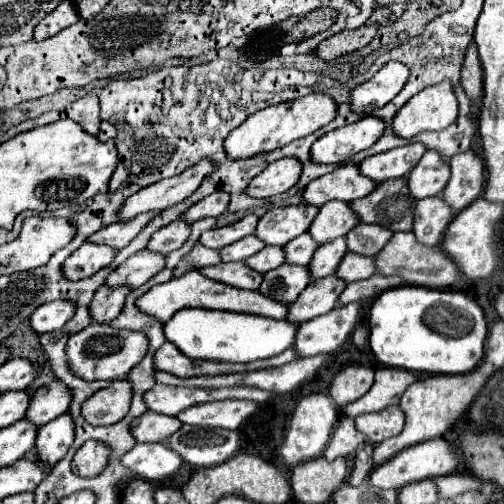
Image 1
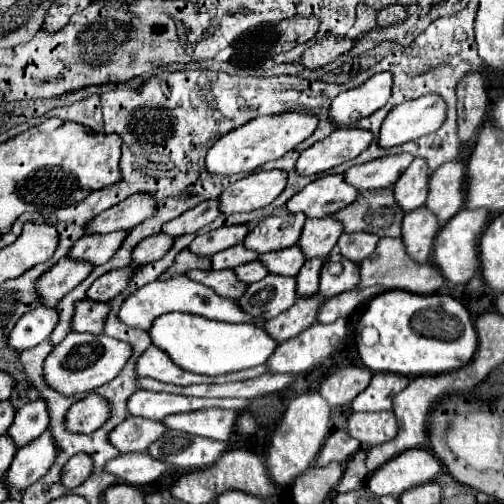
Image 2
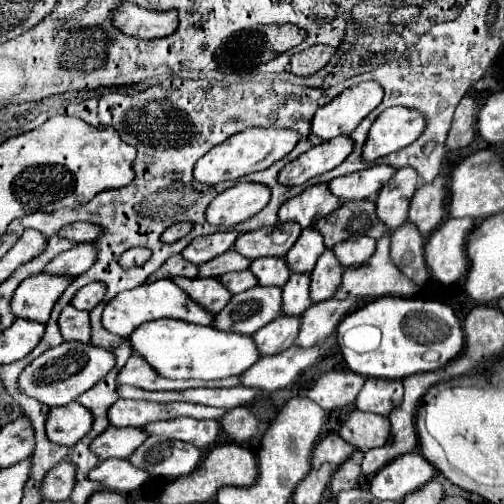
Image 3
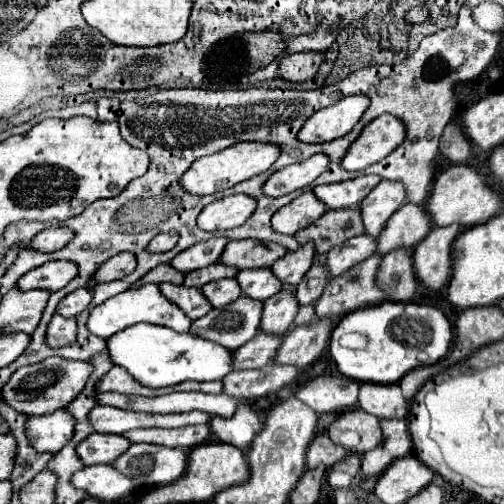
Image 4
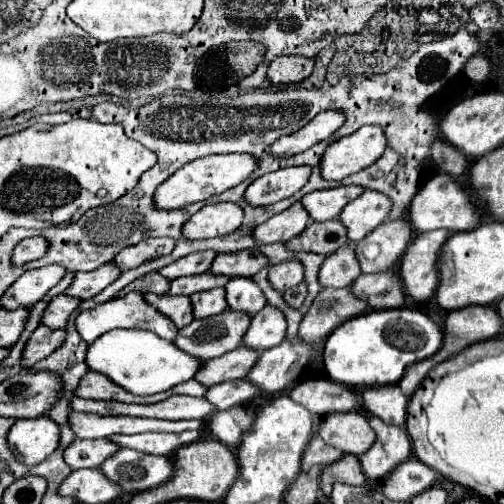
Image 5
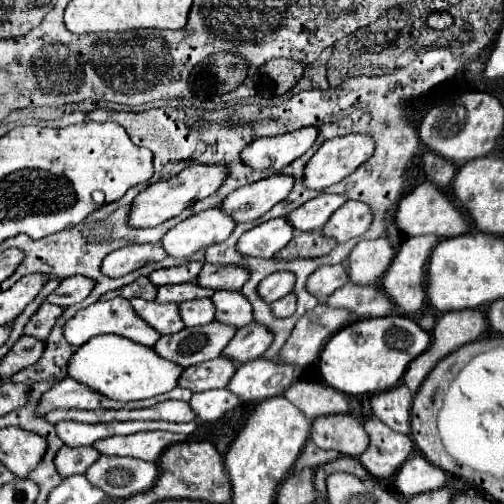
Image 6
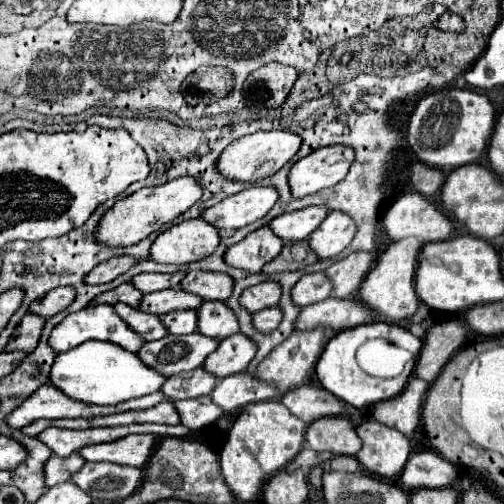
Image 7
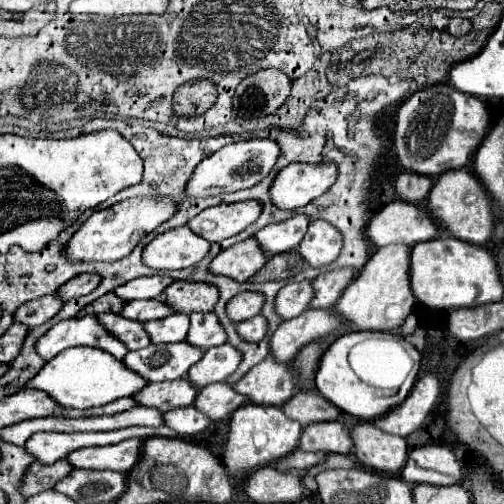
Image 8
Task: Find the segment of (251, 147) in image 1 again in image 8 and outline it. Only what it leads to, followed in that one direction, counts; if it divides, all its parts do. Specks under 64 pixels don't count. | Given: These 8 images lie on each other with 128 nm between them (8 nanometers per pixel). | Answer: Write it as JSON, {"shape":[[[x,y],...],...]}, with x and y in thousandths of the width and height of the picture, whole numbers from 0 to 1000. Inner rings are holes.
{"shape":[[[258,393],[210,417],[190,417],[135,476],[127,488],[127,508],[135,508],[143,520],[230,520],[254,508],[290,464],[310,456],[345,421],[349,405],[337,393]]]}

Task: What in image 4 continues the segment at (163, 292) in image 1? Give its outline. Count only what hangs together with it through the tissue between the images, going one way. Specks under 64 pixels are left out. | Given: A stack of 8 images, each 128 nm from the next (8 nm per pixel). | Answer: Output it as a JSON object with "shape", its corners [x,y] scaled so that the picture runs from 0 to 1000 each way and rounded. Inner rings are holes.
{"shape":[[[290,563],[290,567],[278,567],[278,571],[258,571],[242,583],[230,583],[226,591],[202,599],[198,607],[190,607],[179,627],[175,627],[175,655],[194,667],[194,671],[218,671],[222,663],[254,651],[254,647],[266,647],[266,643],[278,643],[278,639],[290,639],[290,643],[310,643],[310,647],[329,647],[329,651],[341,651],[345,659],[373,659],[381,635],[357,615],[349,611],[341,599],[333,599],[313,567],[306,563]]]}

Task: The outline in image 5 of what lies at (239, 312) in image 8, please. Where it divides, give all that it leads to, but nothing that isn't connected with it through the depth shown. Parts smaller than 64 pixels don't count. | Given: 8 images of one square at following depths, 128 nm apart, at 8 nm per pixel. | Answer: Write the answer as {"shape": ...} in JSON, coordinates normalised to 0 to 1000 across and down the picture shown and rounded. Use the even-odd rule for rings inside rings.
{"shape":[[[571,516],[571,520],[548,524],[532,540],[532,560],[540,563],[544,575],[552,575],[560,583],[571,571],[583,571],[587,563],[595,563],[599,556],[603,556],[603,536],[591,516]]]}

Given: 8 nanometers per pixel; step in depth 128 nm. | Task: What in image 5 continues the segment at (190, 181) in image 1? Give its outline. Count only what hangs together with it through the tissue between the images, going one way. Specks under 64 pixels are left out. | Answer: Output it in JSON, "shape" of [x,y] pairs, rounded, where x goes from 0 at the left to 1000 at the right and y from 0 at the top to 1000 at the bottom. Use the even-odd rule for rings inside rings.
{"shape":[[[52,472],[44,480],[32,484],[28,500],[24,500],[24,524],[28,528],[48,528],[52,520],[75,516],[91,504],[95,496],[95,480],[87,472]]]}

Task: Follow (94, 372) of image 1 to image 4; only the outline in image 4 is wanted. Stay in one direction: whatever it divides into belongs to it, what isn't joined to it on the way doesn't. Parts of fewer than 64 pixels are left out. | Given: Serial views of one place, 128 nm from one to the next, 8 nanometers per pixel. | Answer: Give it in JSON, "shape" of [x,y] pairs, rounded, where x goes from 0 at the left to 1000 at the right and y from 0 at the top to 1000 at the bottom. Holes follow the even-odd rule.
{"shape":[[[103,706],[103,710],[91,710],[75,722],[36,730],[20,746],[16,762],[8,762],[4,790],[20,810],[28,810],[32,817],[52,821],[52,825],[103,821],[151,790],[151,782],[167,770],[179,738],[183,738],[183,726],[175,718],[127,714],[115,706]]]}

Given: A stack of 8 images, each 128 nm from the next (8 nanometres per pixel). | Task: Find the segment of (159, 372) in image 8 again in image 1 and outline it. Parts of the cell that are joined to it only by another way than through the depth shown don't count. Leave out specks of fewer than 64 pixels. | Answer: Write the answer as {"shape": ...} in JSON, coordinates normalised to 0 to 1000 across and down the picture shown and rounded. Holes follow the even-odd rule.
{"shape":[[[560,524],[556,532],[528,540],[524,556],[512,571],[516,583],[540,587],[556,603],[579,603],[595,587],[595,579],[611,567],[615,548],[607,528]]]}

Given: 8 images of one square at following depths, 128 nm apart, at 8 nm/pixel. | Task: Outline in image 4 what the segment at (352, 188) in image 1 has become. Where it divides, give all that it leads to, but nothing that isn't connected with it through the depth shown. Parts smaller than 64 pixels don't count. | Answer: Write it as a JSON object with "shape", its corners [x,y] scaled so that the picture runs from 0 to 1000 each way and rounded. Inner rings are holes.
{"shape":[[[607,377],[599,389],[583,393],[575,405],[556,413],[540,429],[540,456],[552,464],[587,464],[591,456],[619,444],[627,433],[635,433],[647,421],[643,405],[627,397],[619,377]]]}

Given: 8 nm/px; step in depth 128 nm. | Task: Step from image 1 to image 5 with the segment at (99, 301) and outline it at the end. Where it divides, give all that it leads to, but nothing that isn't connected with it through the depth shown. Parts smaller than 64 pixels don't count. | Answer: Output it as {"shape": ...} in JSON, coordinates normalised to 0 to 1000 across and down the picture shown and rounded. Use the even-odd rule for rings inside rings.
{"shape":[[[75,647],[48,687],[44,726],[63,730],[71,718],[99,706],[123,683],[123,675],[127,675],[127,655],[99,655],[91,647]]]}

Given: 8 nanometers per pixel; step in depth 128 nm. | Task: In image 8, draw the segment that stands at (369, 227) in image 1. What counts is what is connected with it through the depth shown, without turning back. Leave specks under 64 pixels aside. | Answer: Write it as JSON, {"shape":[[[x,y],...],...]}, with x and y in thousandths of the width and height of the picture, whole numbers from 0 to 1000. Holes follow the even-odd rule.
{"shape":[[[599,556],[599,560],[571,560],[548,587],[544,595],[544,611],[548,611],[548,623],[560,631],[560,635],[575,635],[575,631],[587,631],[595,627],[607,611],[611,611],[611,599],[619,595],[619,560],[615,556]]]}

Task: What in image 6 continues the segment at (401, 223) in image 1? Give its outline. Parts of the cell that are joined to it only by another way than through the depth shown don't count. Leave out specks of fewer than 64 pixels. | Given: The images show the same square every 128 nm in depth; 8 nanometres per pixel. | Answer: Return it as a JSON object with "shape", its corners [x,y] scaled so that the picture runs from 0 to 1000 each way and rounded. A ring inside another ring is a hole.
{"shape":[[[591,460],[567,492],[560,492],[548,512],[552,516],[583,516],[583,512],[631,512],[647,508],[667,488],[663,476],[647,476],[635,460]]]}

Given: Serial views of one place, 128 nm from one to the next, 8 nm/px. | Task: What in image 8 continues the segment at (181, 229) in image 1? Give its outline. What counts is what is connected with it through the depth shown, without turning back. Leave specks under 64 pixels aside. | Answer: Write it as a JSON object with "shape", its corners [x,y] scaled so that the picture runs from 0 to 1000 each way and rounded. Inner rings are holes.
{"shape":[[[83,587],[71,595],[60,595],[52,603],[44,603],[32,619],[28,619],[28,639],[48,643],[52,651],[67,651],[87,643],[91,635],[99,635],[103,627],[115,623],[115,615],[123,611],[123,595],[111,587]]]}

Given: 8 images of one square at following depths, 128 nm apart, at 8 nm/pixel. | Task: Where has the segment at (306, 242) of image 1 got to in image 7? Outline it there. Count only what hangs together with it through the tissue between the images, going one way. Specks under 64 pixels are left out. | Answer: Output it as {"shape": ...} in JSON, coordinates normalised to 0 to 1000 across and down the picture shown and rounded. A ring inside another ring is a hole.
{"shape":[[[405,599],[389,611],[393,659],[440,679],[472,659],[472,635],[444,599]]]}

